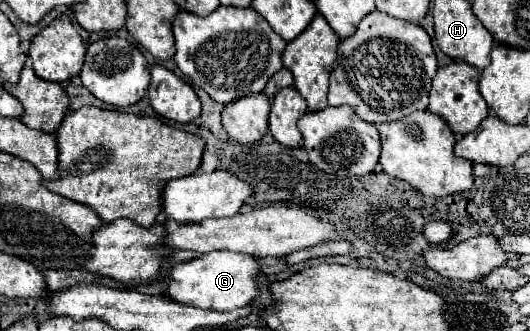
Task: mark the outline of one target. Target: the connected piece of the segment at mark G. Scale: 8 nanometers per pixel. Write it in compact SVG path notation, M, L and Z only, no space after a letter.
M209 252L201 258L179 262L169 272L169 282L165 296L187 306L203 310L231 312L235 308L247 306L257 296L257 276L259 264L253 256L237 252Z

